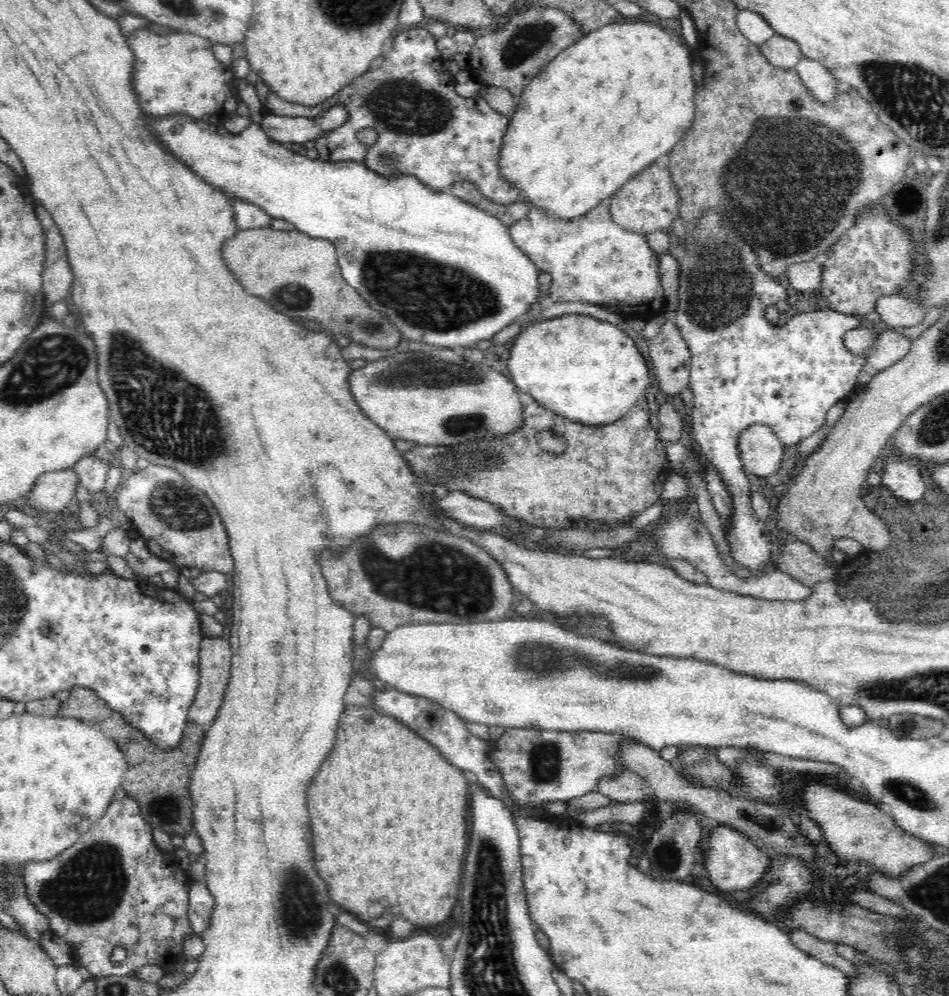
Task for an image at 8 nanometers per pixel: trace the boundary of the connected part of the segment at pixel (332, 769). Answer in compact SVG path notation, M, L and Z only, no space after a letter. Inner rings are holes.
M345 705L338 720L336 728L336 740L330 754L324 759L318 772L311 778L308 786L308 810L310 810L310 820L312 820L312 836L314 836L314 858L316 858L316 868L318 876L326 882L330 890L330 900L338 906L344 906L348 912L354 912L360 920L364 920L370 926L376 928L386 928L390 926L396 916L404 916L412 924L416 924L417 929L423 929L430 925L444 922L452 914L452 908L458 900L458 886L462 882L462 866L464 866L464 856L466 856L466 828L470 824L469 809L469 788L470 783L464 777L462 769L450 764L441 755L441 752L426 739L415 733L404 723L394 717L384 715L376 711L372 706L356 707ZM372 904L380 904L384 912L380 916L372 916L370 908Z

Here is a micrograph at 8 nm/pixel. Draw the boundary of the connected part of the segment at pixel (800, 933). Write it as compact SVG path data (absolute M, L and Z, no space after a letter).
M804 929L788 931L788 934L798 948L821 960L824 964L839 968L848 978L857 973L857 966L852 961L838 955L834 949L835 943L832 941L819 939Z

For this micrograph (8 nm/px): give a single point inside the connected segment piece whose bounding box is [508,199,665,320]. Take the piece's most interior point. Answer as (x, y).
(591, 259)

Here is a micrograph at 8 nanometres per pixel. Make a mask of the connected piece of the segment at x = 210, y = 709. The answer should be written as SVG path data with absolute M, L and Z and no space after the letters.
M203 637L199 654L198 692L187 712L188 720L208 728L216 718L231 672L232 649L229 640Z

